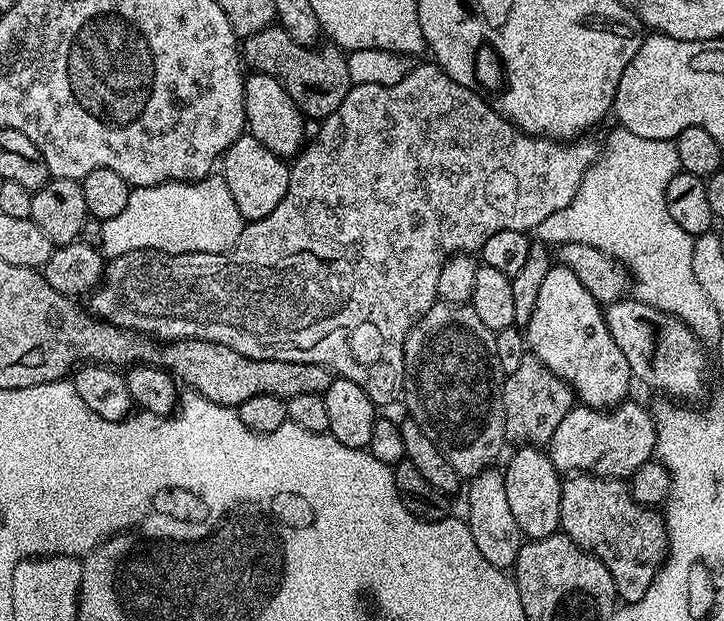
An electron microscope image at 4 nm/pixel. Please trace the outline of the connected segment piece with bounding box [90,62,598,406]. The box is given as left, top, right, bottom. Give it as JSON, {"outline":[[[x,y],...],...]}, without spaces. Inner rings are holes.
{"outline":[[[427,62],[428,64],[420,64],[413,67],[405,74],[400,82],[396,82],[392,86],[382,85],[360,85],[353,84],[352,89],[346,94],[346,98],[342,98],[342,106],[338,106],[338,110],[334,110],[334,114],[327,116],[319,125],[320,128],[316,132],[316,137],[307,141],[306,147],[291,161],[288,170],[288,185],[286,186],[286,194],[282,198],[282,202],[278,202],[278,206],[274,206],[274,210],[270,210],[270,214],[266,214],[266,218],[261,220],[253,220],[245,223],[242,234],[238,238],[238,242],[233,248],[226,252],[187,252],[186,254],[174,254],[173,252],[155,252],[149,248],[135,248],[132,252],[127,252],[121,256],[113,256],[107,261],[104,279],[100,281],[99,288],[91,293],[92,308],[91,315],[106,320],[113,324],[116,328],[127,328],[129,332],[138,332],[146,336],[155,338],[160,342],[171,342],[177,340],[209,340],[214,343],[221,343],[224,346],[232,347],[239,354],[246,355],[252,359],[278,359],[279,362],[302,362],[316,363],[328,369],[337,377],[354,382],[358,386],[362,386],[362,390],[366,390],[366,394],[372,399],[373,404],[383,406],[383,404],[392,404],[401,399],[404,390],[404,343],[408,337],[408,332],[419,320],[431,310],[432,305],[437,303],[438,297],[438,274],[442,274],[442,266],[448,261],[448,257],[460,254],[475,253],[484,245],[484,239],[490,234],[498,234],[498,230],[518,230],[519,232],[528,232],[534,230],[537,225],[541,224],[546,218],[550,218],[556,212],[563,212],[576,196],[581,182],[584,181],[588,174],[588,168],[595,164],[598,159],[598,144],[592,140],[584,140],[588,138],[576,138],[571,142],[561,142],[555,138],[547,136],[530,136],[523,132],[520,128],[510,123],[506,118],[502,118],[502,114],[498,114],[488,104],[483,96],[477,94],[474,90],[470,90],[466,86],[462,86],[458,82],[454,82],[454,78],[450,78],[450,74],[446,74],[435,62]]]}

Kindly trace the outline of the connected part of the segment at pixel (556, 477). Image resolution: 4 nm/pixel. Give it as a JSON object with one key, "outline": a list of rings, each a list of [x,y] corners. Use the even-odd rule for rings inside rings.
{"outline":[[[520,446],[508,460],[508,469],[503,469],[507,501],[520,527],[520,534],[528,540],[541,540],[557,535],[560,527],[561,473],[550,462],[547,451],[540,446]]]}

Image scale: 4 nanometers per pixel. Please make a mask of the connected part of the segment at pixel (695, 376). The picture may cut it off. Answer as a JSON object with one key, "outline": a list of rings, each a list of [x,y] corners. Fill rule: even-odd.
{"outline":[[[635,298],[616,300],[603,309],[603,314],[610,336],[614,338],[614,342],[618,342],[618,350],[626,354],[626,362],[639,383],[641,380],[646,387],[653,388],[656,392],[665,392],[668,395],[665,397],[678,402],[696,402],[692,400],[703,394],[704,387],[708,384],[708,356],[700,349],[703,348],[702,341],[677,316]]]}

